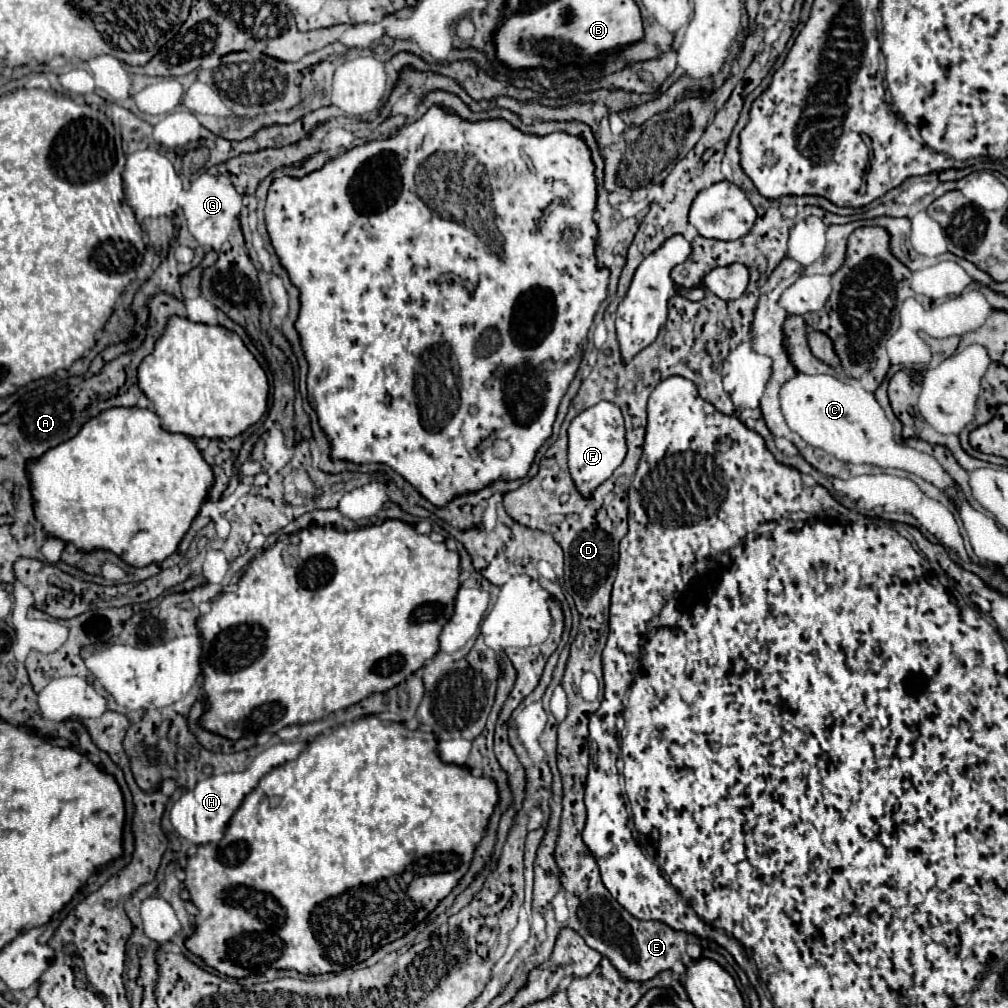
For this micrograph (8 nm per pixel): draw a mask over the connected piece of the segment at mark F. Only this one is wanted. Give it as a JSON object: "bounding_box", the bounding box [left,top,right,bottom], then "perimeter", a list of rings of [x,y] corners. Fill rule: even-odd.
{"bounding_box":[568,401,626,497],"perimeter":[[[600,401],[582,411],[570,423],[568,439],[568,467],[572,481],[582,497],[592,497],[594,489],[598,489],[626,457],[626,429],[620,409],[610,401]]]}

